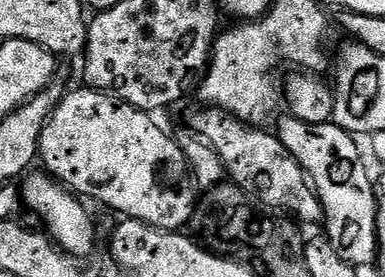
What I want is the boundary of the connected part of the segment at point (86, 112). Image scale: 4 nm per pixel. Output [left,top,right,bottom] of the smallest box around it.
[38,88,196,232]

